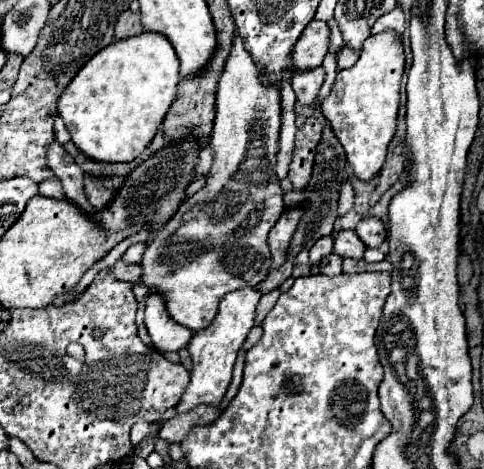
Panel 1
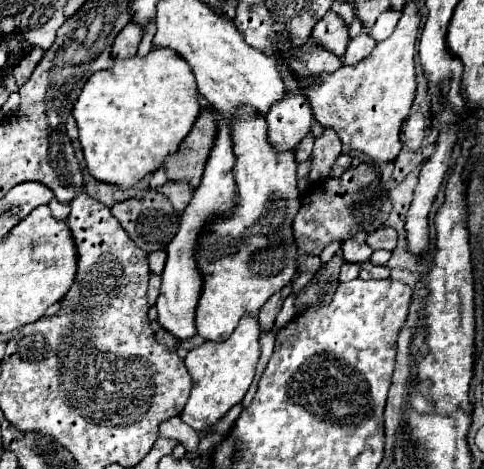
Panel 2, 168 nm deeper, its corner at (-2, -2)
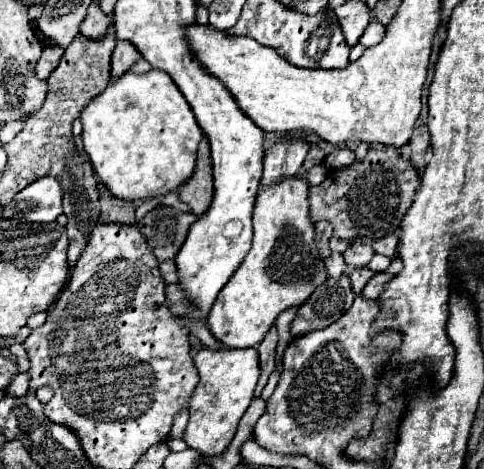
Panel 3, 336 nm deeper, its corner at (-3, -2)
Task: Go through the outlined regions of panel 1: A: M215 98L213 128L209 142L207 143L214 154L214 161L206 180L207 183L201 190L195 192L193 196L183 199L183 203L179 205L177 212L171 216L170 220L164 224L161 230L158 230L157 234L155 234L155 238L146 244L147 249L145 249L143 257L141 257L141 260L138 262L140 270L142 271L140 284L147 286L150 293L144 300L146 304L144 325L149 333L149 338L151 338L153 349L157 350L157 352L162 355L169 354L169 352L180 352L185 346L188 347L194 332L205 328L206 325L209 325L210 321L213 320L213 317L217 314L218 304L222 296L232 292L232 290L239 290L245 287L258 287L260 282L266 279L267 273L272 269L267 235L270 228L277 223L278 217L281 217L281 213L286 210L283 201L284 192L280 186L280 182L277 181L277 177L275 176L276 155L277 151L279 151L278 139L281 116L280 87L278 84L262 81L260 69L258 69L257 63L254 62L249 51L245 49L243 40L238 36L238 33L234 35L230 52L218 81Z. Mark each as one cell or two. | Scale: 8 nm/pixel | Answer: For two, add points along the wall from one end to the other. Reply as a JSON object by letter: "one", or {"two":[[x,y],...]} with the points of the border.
{"A":{"two":[[149,294],[155,294],[162,301],[165,312],[181,326],[187,327],[193,332]]}}

